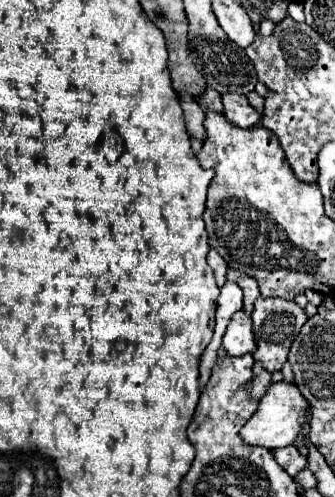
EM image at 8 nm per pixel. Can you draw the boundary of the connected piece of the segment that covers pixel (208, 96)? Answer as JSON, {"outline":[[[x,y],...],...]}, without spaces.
{"outline":[[[206,87],[206,91],[202,93],[202,95],[198,95],[198,105],[202,107],[202,109],[214,109],[214,111],[218,111],[218,113],[222,113],[224,109],[222,109],[222,101],[220,101],[220,93],[218,91],[214,91],[214,89],[210,89],[210,87]]]}

